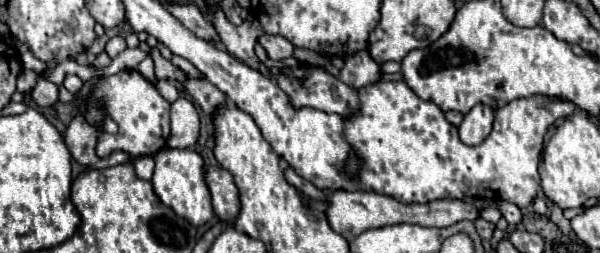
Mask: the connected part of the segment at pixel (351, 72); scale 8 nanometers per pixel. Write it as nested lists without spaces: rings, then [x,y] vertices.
[[[358,50],[346,58],[344,68],[338,76],[344,84],[350,84],[354,88],[372,84],[380,78],[380,66],[370,58],[366,50]]]

